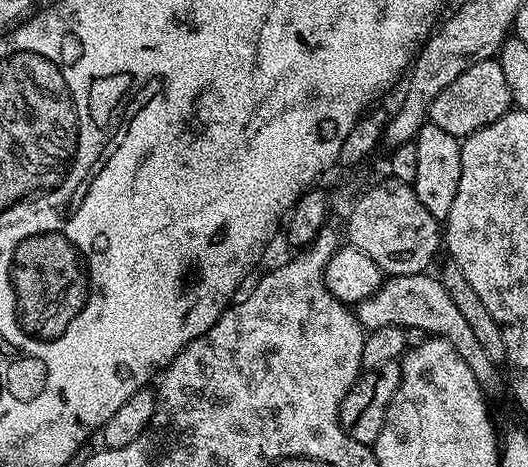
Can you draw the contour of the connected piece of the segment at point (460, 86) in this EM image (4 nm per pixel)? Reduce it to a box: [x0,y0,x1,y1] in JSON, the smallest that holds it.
[428,59,512,138]

